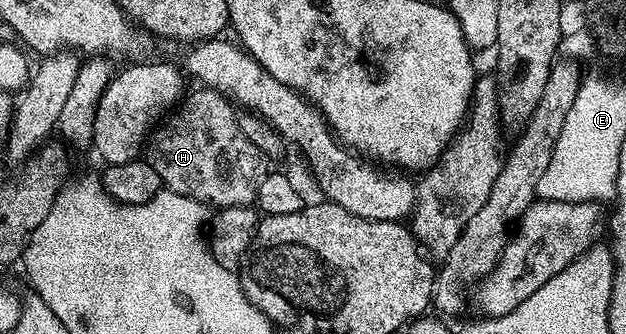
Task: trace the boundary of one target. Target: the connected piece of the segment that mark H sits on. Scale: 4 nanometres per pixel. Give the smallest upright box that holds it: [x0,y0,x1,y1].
[145,86,260,209]

